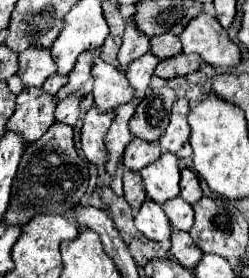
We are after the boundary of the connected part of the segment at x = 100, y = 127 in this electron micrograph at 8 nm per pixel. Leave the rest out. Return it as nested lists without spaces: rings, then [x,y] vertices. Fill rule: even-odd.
[[[90,108],[82,118],[82,132],[80,132],[82,152],[84,152],[86,160],[90,160],[98,168],[98,174],[106,174],[106,170],[104,170],[104,162],[106,162],[104,136],[106,136],[112,120],[114,120],[114,110],[102,114],[96,108]]]

